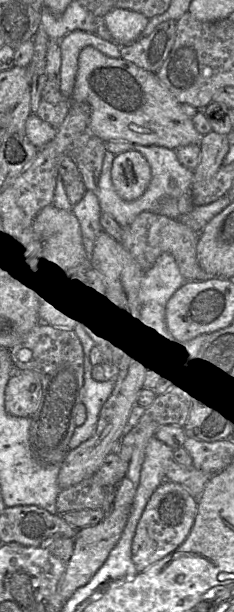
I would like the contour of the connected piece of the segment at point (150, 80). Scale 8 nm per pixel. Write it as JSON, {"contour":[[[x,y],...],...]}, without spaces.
{"contour":[[[91,46],[83,48],[79,54],[78,71],[71,97],[66,98],[60,89],[55,89],[46,76],[41,91],[41,99],[53,104],[64,100],[88,103],[91,107],[88,131],[91,135],[106,143],[110,141],[127,141],[135,145],[161,146],[177,150],[190,144],[200,144],[202,138],[202,135],[196,130],[192,118],[184,112],[183,105],[160,82],[156,73],[144,70],[122,58],[106,56]]]}

